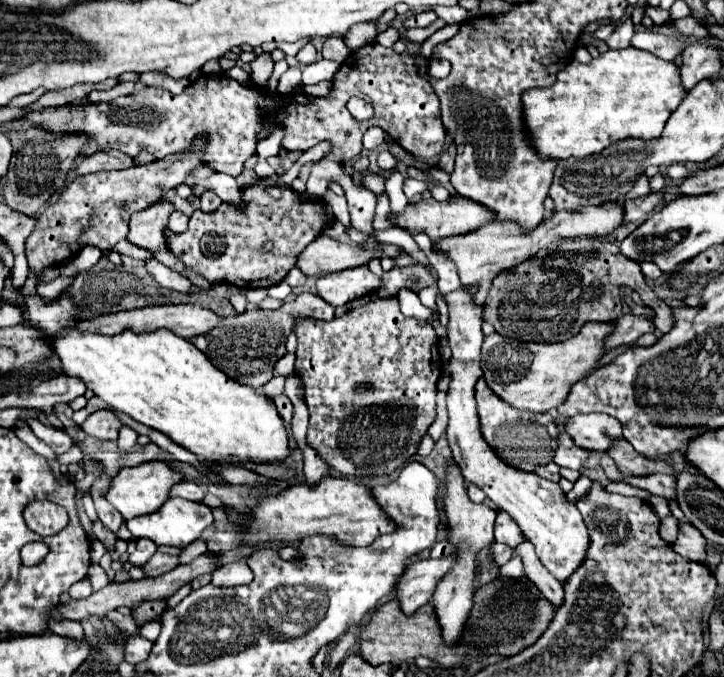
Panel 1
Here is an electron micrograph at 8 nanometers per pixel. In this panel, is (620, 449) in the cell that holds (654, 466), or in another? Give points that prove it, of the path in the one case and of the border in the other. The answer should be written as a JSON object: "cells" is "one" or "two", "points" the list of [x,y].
{"cells":"one","points":[[633,466]]}

